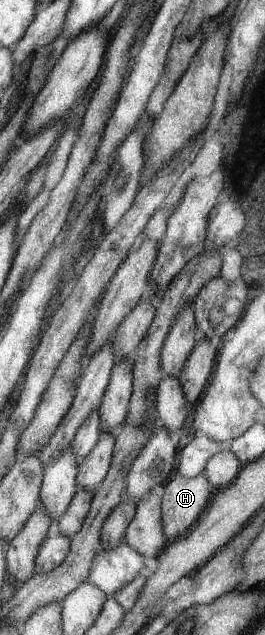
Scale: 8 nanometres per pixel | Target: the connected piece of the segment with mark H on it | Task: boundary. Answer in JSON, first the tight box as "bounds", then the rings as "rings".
{"bounds":[163,472,212,542],"rings":[[[178,472],[163,489],[163,533],[166,540],[171,542],[180,538],[180,534],[197,522],[208,508],[212,487],[208,484],[205,473],[188,478]]]}

